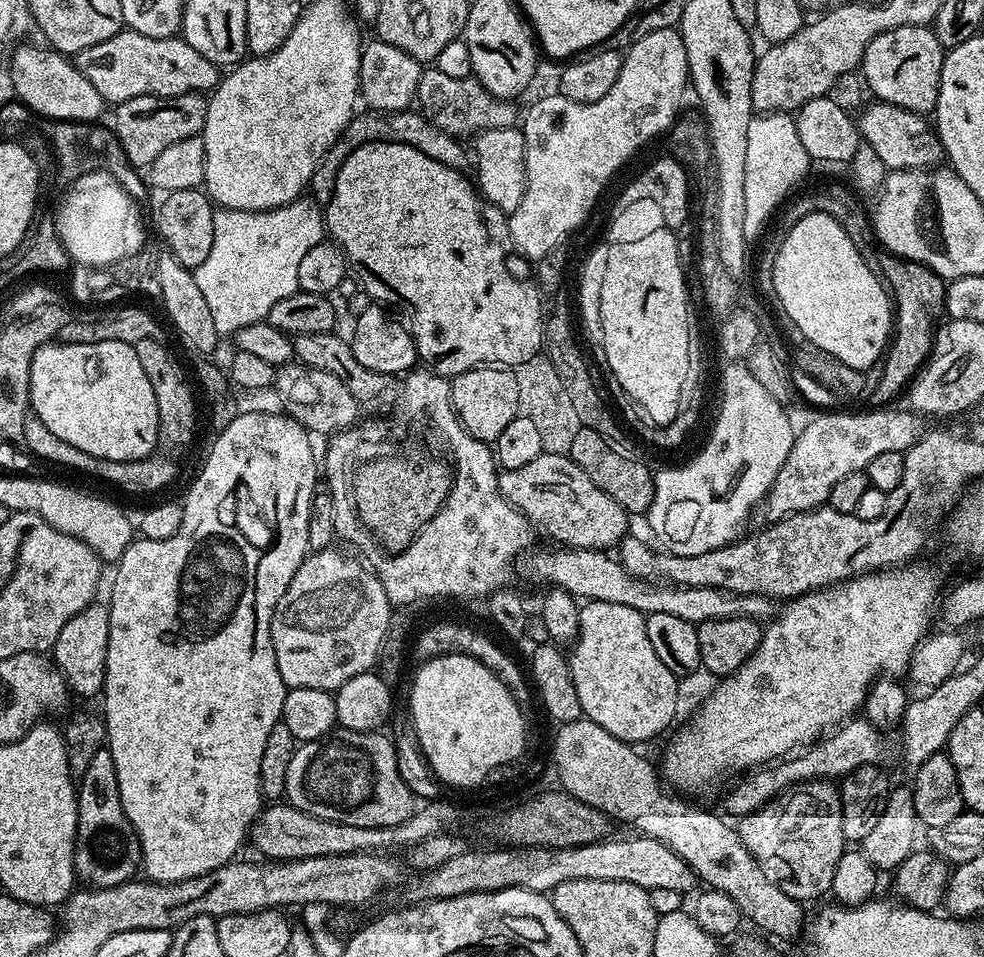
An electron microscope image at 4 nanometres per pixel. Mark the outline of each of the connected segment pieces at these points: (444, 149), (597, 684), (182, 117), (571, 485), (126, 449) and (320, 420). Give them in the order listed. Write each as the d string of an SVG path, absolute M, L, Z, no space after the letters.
M405 110L403 112L382 112L381 120L367 120L363 114L353 115L352 121L346 126L346 130L333 146L324 161L320 161L316 166L316 172L312 175L312 183L310 185L311 199L317 204L326 206L330 202L331 196L328 194L328 188L320 188L320 184L328 184L328 180L336 180L332 177L332 172L338 174L340 163L344 161L352 151L363 144L375 144L377 142L394 142L395 144L405 144L406 146L414 146L414 150L422 150L422 154L426 154L426 158L434 158L438 162L442 162L442 166L450 166L459 170L469 167L470 156L464 153L464 148L459 139L455 136L448 136L442 130L438 130L438 126L434 126L427 116L419 111Z
M587 601L580 610L580 632L571 645L568 666L574 678L574 690L578 692L578 702L582 702L584 716L609 731L614 738L640 746L643 740L652 740L673 727L672 719L680 704L680 688L676 685L679 684L678 677L666 670L662 658L654 654L654 646L650 646L650 634L646 634L645 613L630 606L618 606L618 602Z
M187 92L181 96L139 96L115 105L114 112L116 112L114 131L118 142L122 144L126 157L129 158L133 168L144 170L154 162L154 158L158 158L158 154L162 154L162 150L166 150L166 146L174 146L174 142L182 142L182 138L199 136L203 133L208 102L198 92Z
M543 453L518 470L501 471L499 477L501 494L532 523L533 529L541 528L557 545L612 550L629 531L629 513L610 494L602 494L571 457Z
M109 340L89 344L43 344L32 355L28 393L32 399L32 411L47 430L62 438L62 442L68 442L98 459L126 463L146 459L157 449L155 446L160 437L158 402L154 402L150 378L146 378L142 362L138 362L138 354L131 344Z
M289 362L275 371L272 388L283 403L281 409L309 433L330 436L353 427L359 419L357 400L334 374L327 374L326 371L299 362Z

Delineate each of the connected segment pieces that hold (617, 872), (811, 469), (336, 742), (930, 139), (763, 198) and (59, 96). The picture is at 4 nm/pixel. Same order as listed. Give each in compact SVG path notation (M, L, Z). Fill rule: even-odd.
M633 835L633 840L612 840L605 838L593 844L583 844L577 848L522 848L519 846L499 846L489 852L469 850L442 866L429 868L412 888L411 899L416 902L441 900L465 896L475 892L497 892L507 888L525 888L545 894L551 893L562 882L578 878L594 878L598 882L634 882L648 890L678 890L691 893L692 883L698 877L692 867L670 846L649 836Z
M880 406L872 410L876 412L824 410L804 429L799 429L790 454L786 454L786 462L782 462L782 470L778 470L778 478L774 478L762 501L767 519L781 520L795 512L810 512L827 505L830 490L846 474L865 471L877 454L907 452L922 435L922 420L917 413L896 407Z
M337 727L322 738L303 741L297 747L294 758L290 758L284 796L293 808L306 814L317 816L320 820L346 822L350 826L398 826L398 822L406 822L414 811L414 797L406 782L402 782L402 774L398 774L398 758L392 741L380 730L355 732Z
M872 102L872 105L858 116L860 139L884 163L885 169L935 168L945 159L944 147L940 145L935 127L928 124L919 112L902 110L902 106Z
M789 113L753 115L750 130L746 130L747 233L757 232L762 222L773 219L777 209L789 199L791 188L807 174L808 164L810 157L798 138L796 121Z
M24 44L12 56L12 88L16 91L15 99L25 108L40 116L49 116L49 121L89 121L96 122L106 109L106 101L100 97L98 90L90 86L90 78L76 68L75 63L65 53L57 52L51 47L35 48L32 44Z

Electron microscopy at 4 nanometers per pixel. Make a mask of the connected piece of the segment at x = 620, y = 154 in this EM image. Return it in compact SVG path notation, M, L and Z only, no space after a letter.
M676 28L654 30L654 34L636 36L633 41L628 52L623 53L622 70L618 70L610 94L598 98L598 102L570 102L570 98L559 95L528 104L528 113L525 116L523 113L524 176L528 196L512 222L512 232L528 255L541 255L564 237L569 228L583 229L584 219L591 214L592 207L597 207L596 191L603 184L604 176L616 165L629 163L635 157L632 155L655 136L663 137L681 115L680 103L684 100L684 91L689 91L690 77L686 46L679 31Z

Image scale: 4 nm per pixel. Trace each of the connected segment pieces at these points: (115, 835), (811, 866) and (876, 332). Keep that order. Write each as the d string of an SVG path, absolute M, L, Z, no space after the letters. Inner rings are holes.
M102 747L98 750L97 754L90 761L90 766L87 766L86 772L78 780L78 795L76 798L76 805L78 806L78 826L76 827L76 844L75 844L75 870L77 877L84 883L88 882L89 887L95 888L109 888L112 885L124 884L125 881L131 879L135 875L135 868L139 867L140 861L140 847L136 841L135 833L128 825L126 814L122 810L122 802L118 794L118 782L116 781L116 771L114 770L114 758L108 753L107 747Z
M831 779L793 784L757 812L739 817L738 831L746 850L790 898L809 902L831 893L834 870L846 851L840 790Z
M814 212L802 218L790 230L781 249L778 250L778 254L770 260L770 271L772 273L773 288L778 294L779 301L782 302L783 309L787 309L789 322L801 326L805 341L815 349L826 350L826 354L838 358L838 362L846 362L846 366L868 370L872 363L875 365L885 355L885 351L890 344L890 337L894 331L894 305L890 299L889 289L882 283L881 277L874 271L873 265L871 268L864 259L866 259L865 253L855 248L854 244L850 242L850 234L846 234L846 230L842 230L842 226L837 220L830 218L830 214L825 212Z

